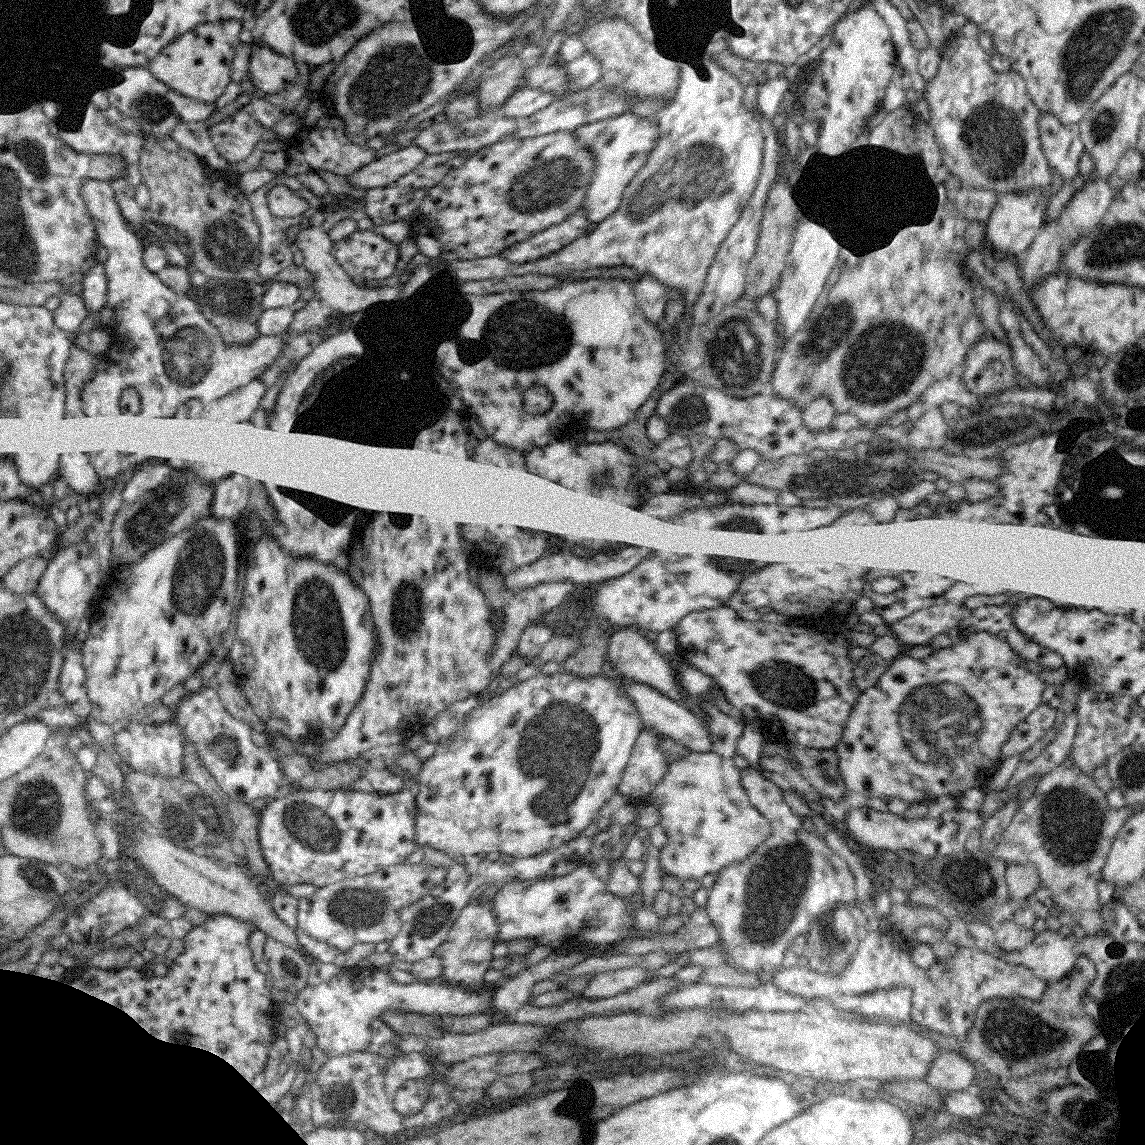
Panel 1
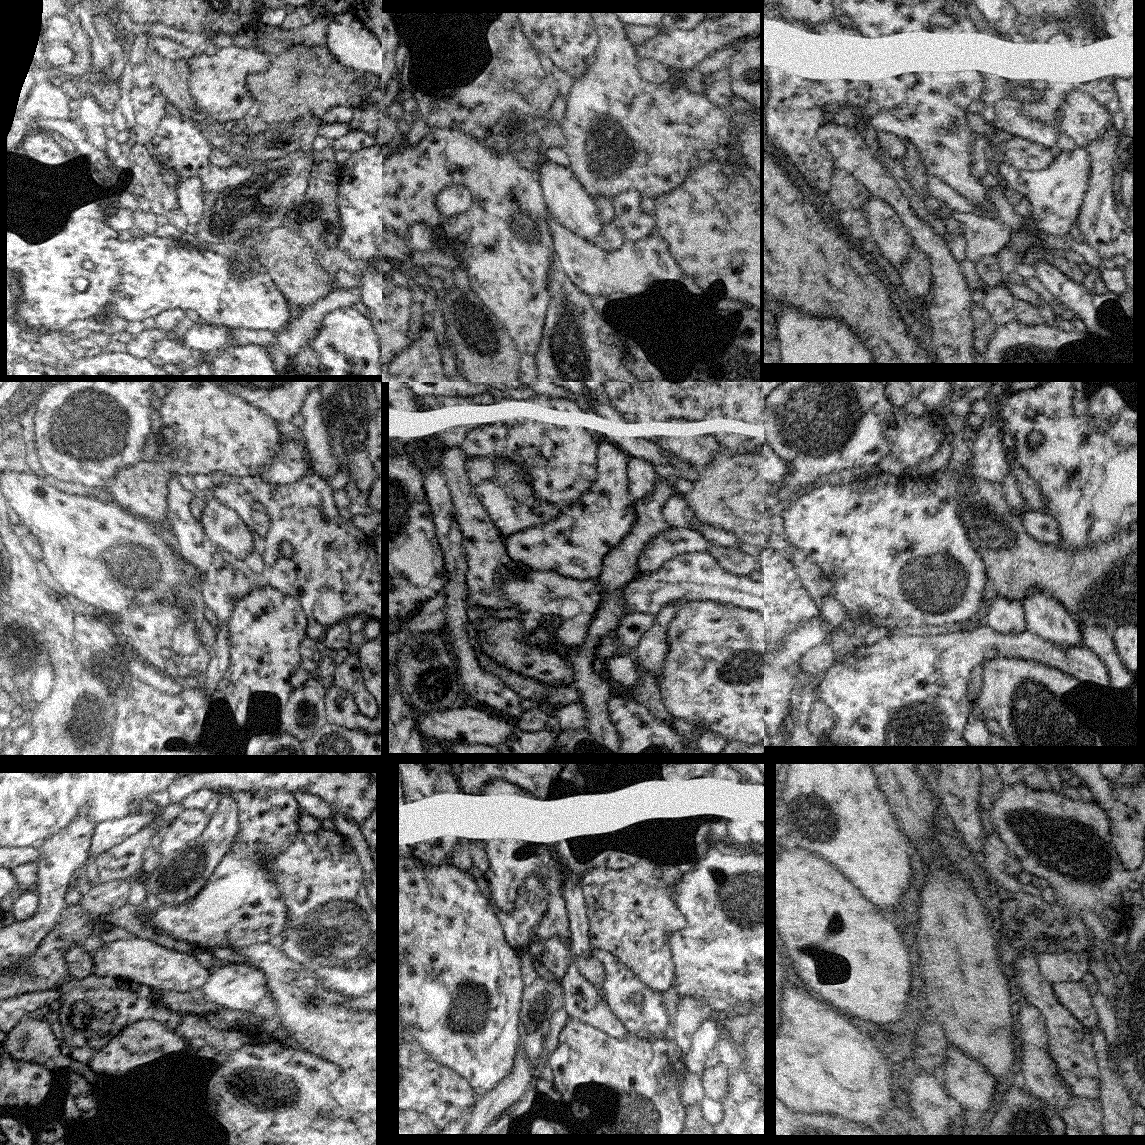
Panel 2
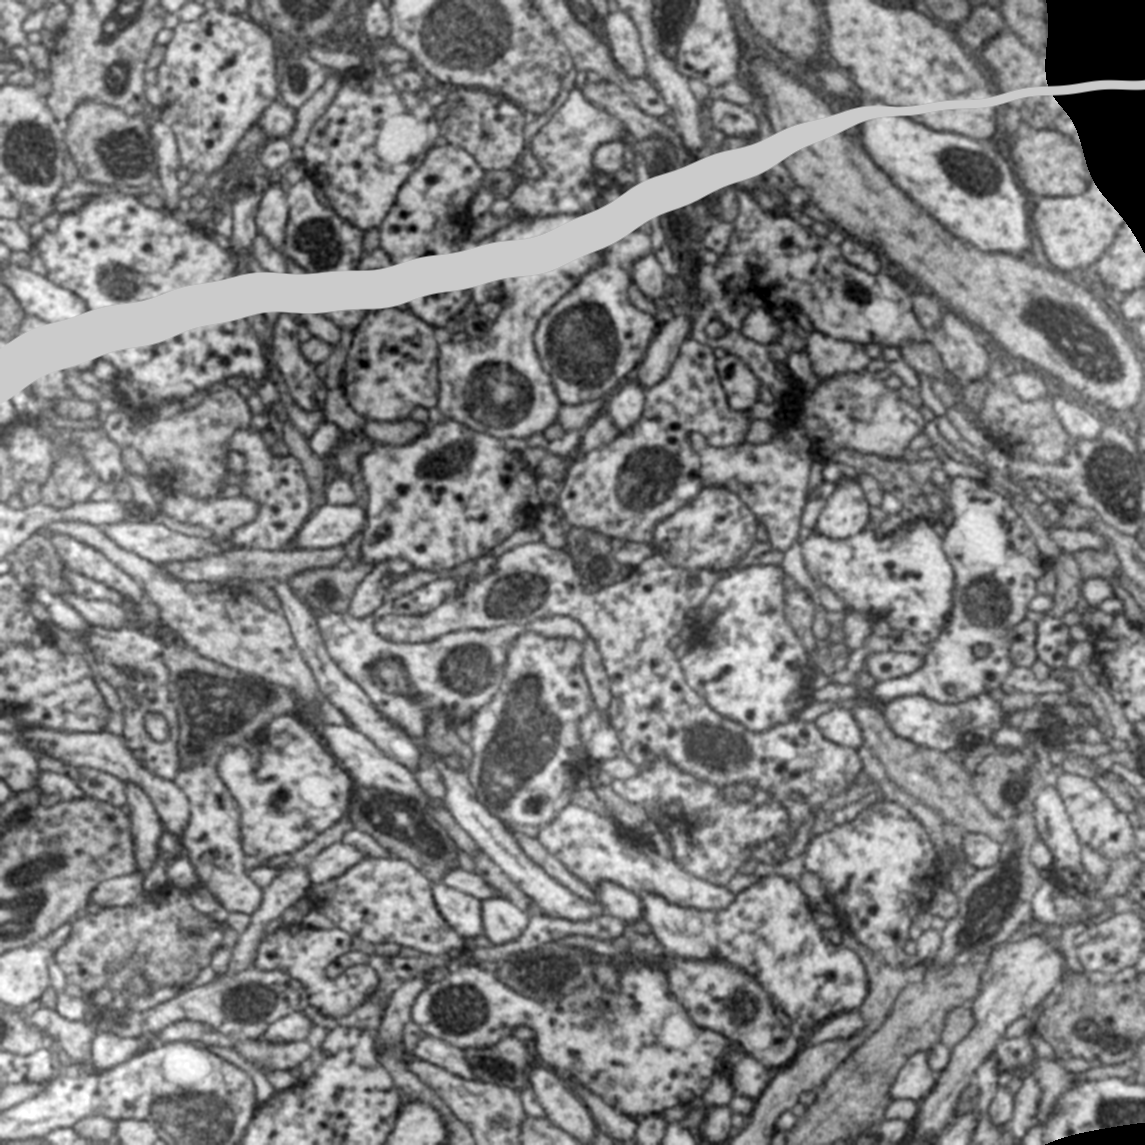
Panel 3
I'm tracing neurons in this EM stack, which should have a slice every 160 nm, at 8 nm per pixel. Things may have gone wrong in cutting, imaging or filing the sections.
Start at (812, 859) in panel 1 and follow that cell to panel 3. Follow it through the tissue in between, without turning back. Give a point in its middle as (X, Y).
(770, 260)

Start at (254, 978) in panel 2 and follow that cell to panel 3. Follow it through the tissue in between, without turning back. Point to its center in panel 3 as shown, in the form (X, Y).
(294, 1027)

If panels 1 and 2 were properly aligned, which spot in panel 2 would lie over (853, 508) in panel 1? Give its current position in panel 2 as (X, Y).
(306, 447)

